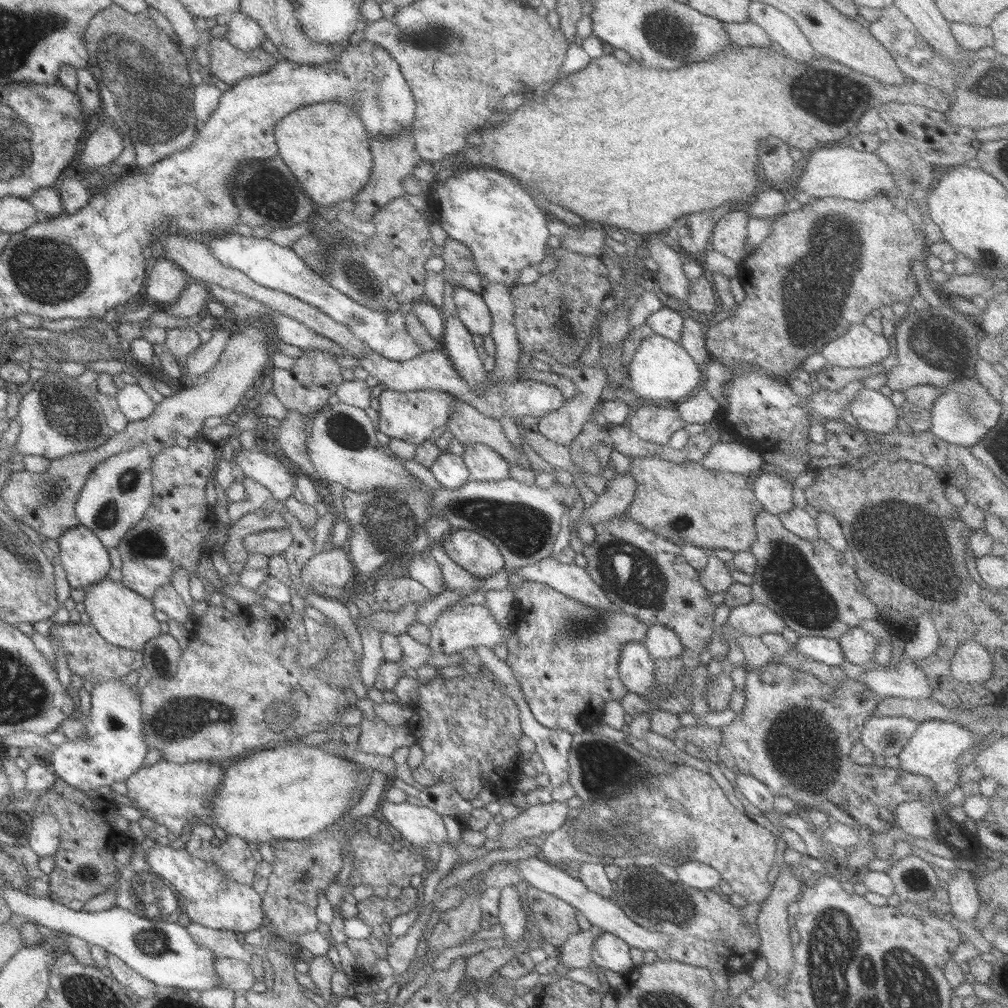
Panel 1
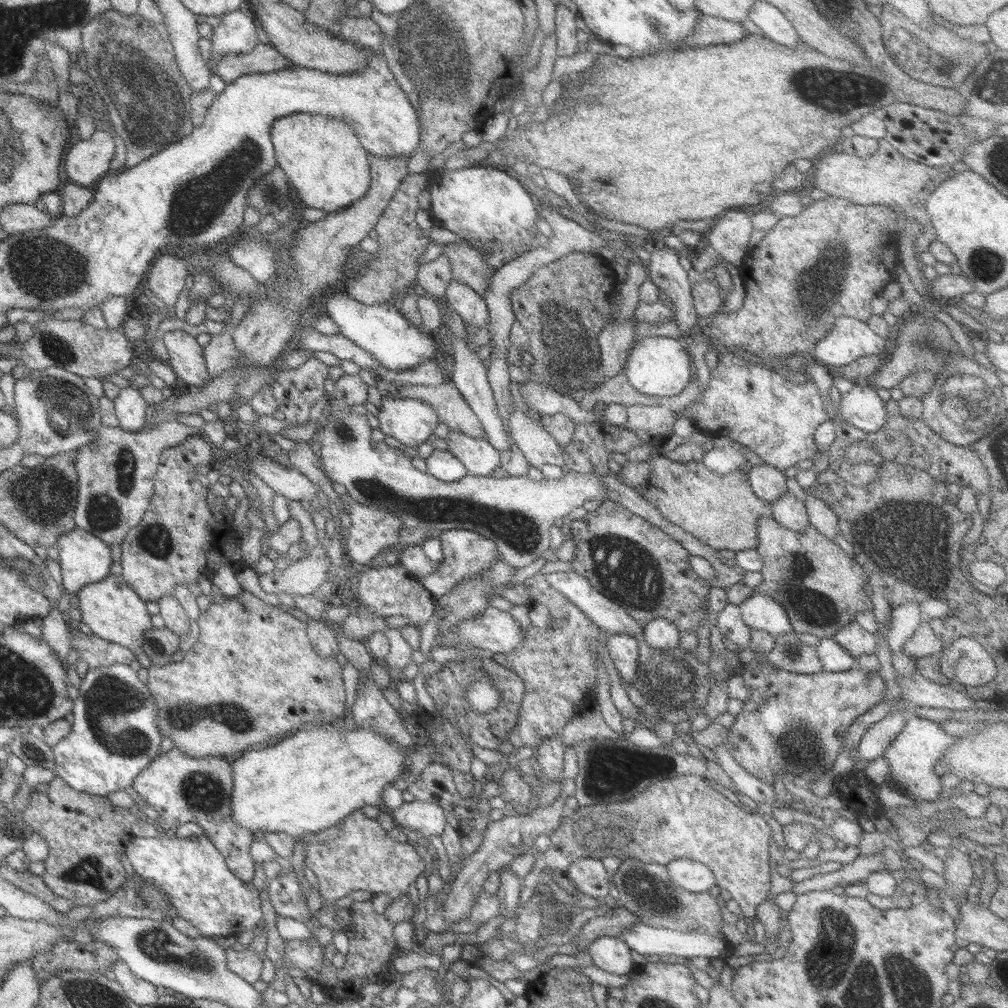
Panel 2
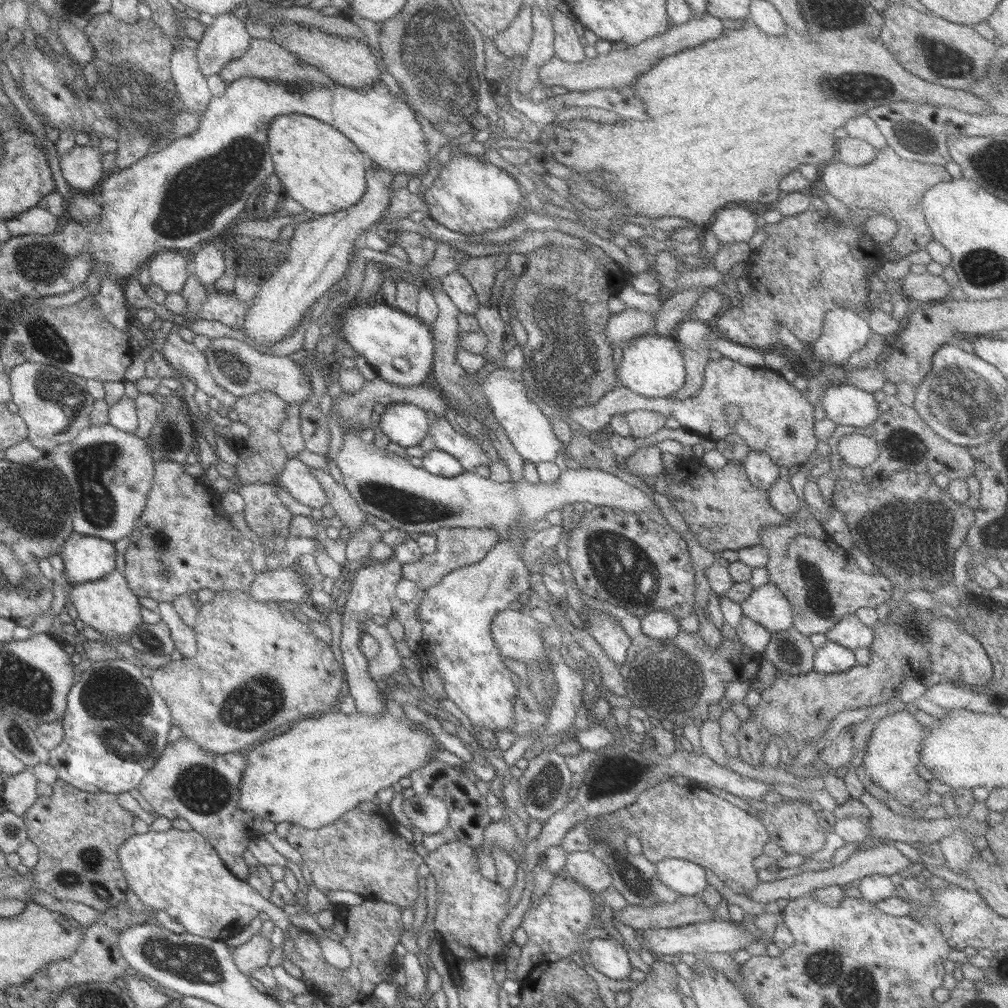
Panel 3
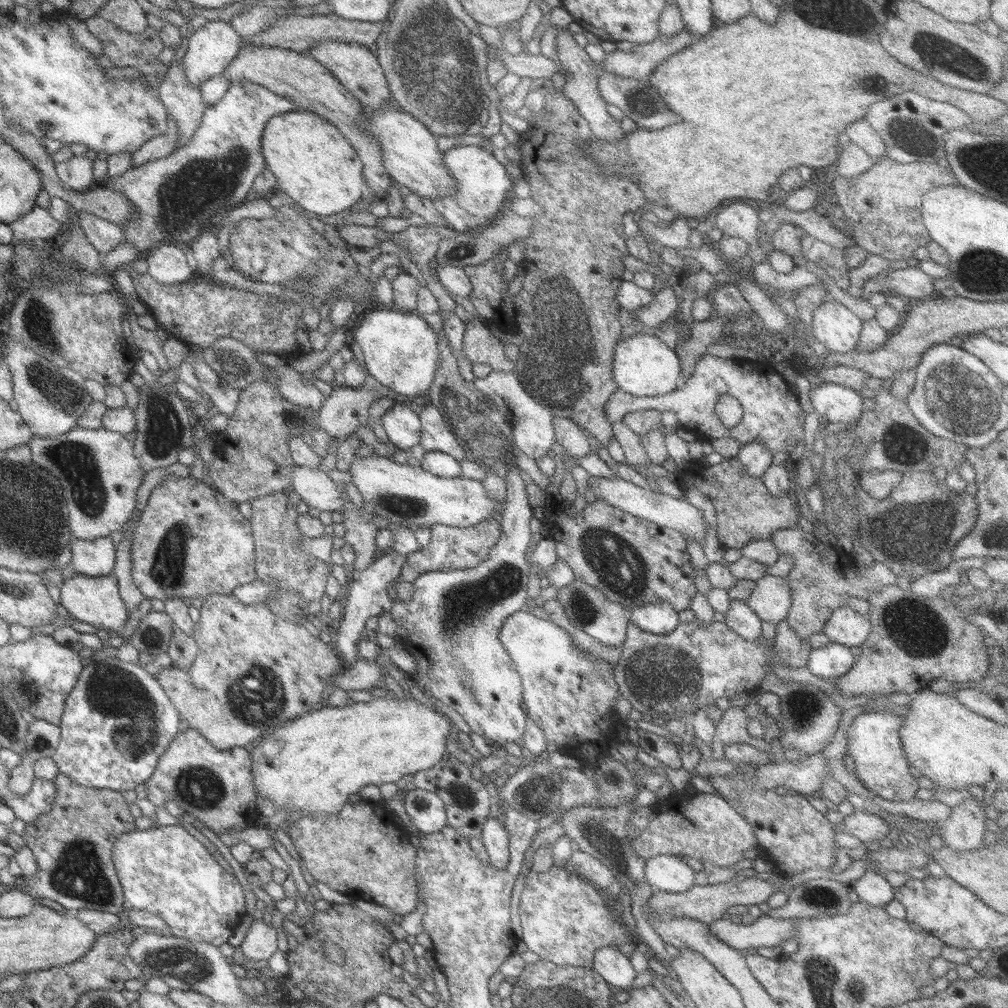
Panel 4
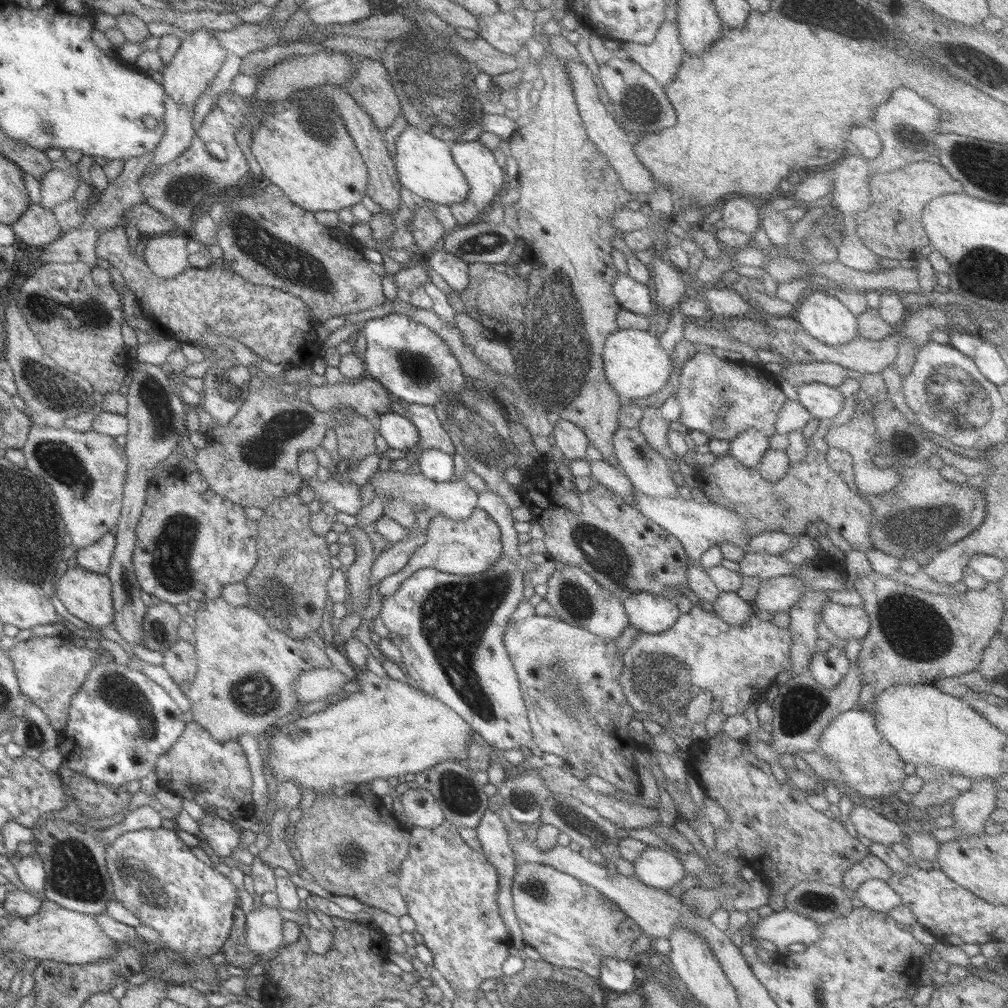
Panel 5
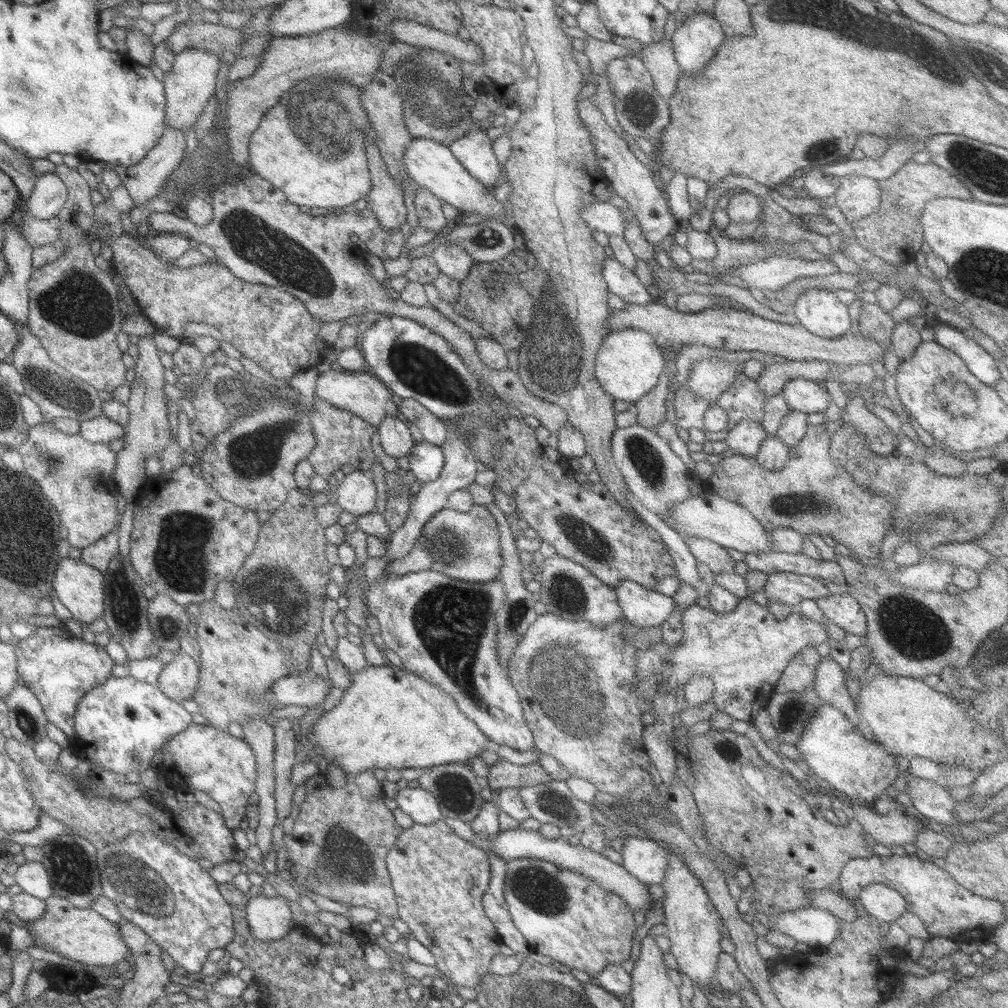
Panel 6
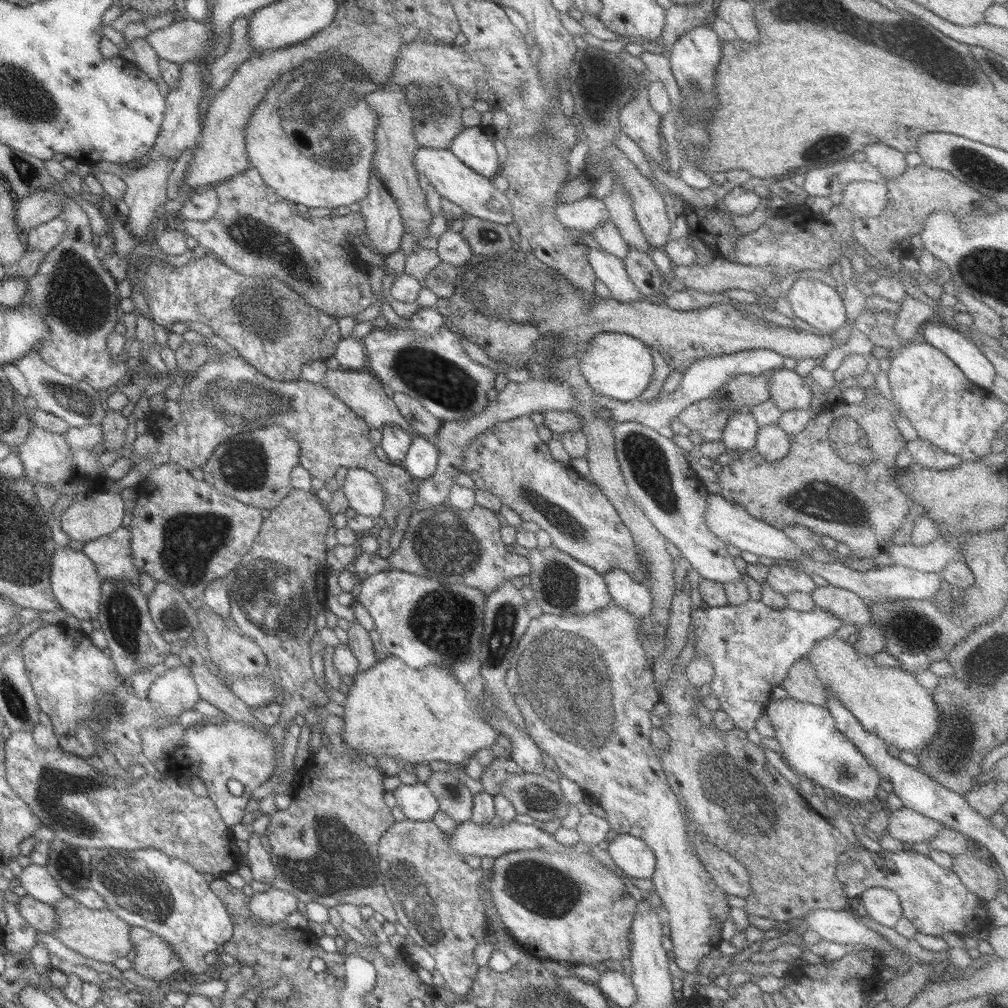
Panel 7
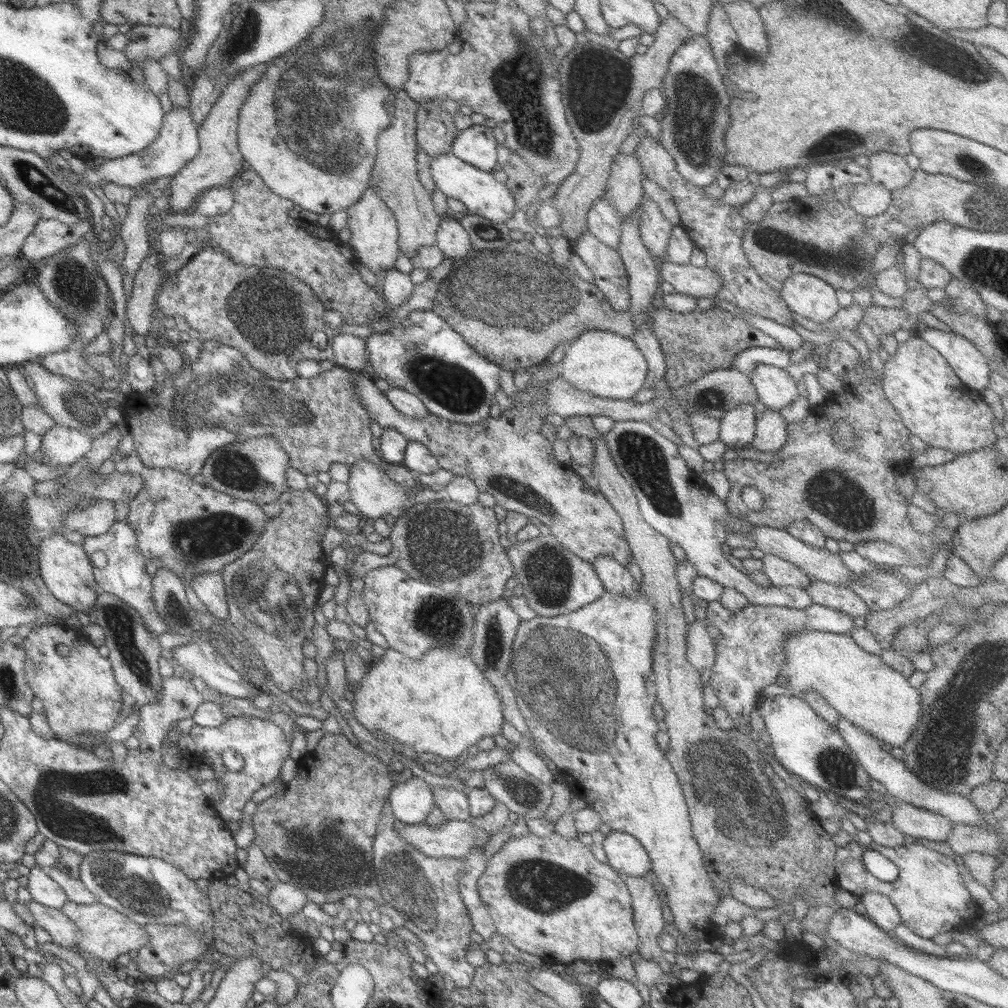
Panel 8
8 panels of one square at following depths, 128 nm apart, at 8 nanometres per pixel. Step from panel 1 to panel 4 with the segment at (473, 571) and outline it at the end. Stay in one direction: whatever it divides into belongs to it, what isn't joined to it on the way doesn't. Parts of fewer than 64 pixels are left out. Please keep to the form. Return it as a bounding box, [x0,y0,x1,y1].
[387,518,501,599]

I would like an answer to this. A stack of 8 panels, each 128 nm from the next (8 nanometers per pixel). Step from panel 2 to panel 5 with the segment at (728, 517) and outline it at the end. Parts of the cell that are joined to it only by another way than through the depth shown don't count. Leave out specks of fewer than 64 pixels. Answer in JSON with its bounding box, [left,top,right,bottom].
[691,439,872,555]

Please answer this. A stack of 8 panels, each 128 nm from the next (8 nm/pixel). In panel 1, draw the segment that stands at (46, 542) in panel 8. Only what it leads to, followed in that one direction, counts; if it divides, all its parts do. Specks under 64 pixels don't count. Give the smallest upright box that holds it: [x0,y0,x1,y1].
[82,578,161,651]

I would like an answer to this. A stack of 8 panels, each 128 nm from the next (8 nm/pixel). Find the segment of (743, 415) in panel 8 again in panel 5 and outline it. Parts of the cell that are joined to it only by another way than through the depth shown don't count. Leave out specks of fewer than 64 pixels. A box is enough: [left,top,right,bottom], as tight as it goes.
[729,428,768,467]

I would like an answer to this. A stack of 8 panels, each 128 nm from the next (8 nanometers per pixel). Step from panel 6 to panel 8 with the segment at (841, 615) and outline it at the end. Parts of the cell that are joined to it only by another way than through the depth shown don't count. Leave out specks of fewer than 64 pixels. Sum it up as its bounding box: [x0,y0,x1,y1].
[804,581,869,619]

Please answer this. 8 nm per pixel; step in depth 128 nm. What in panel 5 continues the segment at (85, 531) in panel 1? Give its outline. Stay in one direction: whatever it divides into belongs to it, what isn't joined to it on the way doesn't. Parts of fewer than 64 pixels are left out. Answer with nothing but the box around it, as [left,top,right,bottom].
[73,533,115,574]

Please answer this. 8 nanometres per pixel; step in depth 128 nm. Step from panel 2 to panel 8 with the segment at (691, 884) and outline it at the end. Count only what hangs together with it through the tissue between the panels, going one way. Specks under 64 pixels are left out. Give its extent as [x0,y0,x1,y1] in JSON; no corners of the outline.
[601,831,649,877]

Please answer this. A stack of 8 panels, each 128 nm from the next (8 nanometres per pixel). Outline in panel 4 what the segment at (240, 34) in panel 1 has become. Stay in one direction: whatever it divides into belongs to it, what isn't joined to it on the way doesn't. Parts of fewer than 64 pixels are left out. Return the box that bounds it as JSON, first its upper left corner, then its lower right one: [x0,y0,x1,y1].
[180,20,241,88]

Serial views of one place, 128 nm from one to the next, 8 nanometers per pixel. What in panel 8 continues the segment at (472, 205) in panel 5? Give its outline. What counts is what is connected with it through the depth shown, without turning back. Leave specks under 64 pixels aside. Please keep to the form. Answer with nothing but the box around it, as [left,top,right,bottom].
[449,124,497,172]

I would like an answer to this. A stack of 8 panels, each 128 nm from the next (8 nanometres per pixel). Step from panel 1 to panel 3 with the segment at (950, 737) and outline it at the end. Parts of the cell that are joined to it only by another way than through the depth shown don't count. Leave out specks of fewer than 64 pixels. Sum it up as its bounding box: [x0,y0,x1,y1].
[860,710,929,806]

